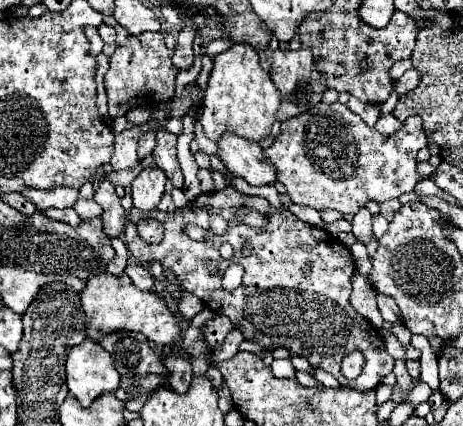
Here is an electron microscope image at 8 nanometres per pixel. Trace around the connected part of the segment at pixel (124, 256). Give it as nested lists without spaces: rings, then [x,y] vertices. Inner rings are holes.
[[[114,238],[114,240],[112,240],[112,248],[114,248],[116,256],[108,262],[106,270],[108,270],[110,274],[118,276],[118,274],[122,274],[122,272],[124,272],[126,264],[128,264],[128,256],[130,256],[130,252],[126,250],[126,246],[122,244],[122,240],[120,240],[120,238]]]

